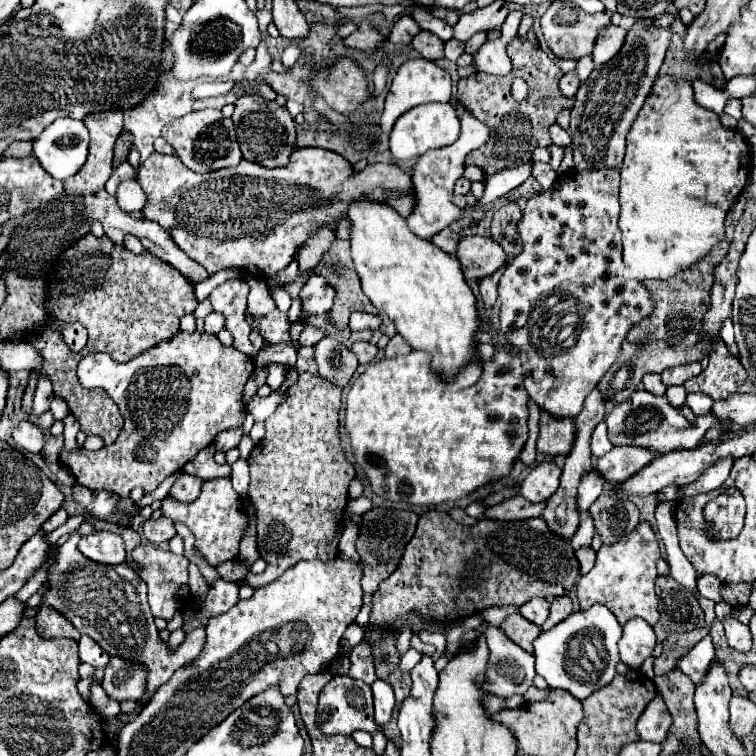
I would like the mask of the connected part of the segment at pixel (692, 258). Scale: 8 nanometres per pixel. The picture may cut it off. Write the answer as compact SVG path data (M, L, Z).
M657 77L653 83L653 89L649 93L649 97L645 99L643 107L637 113L637 119L633 121L629 133L627 133L627 153L621 165L621 195L619 195L619 203L621 203L621 217L619 217L619 229L623 235L623 263L627 267L625 275L629 279L637 279L637 281L645 281L645 279L669 279L685 269L689 269L693 263L697 263L699 259L703 259L715 245L719 245L719 239L723 239L725 235L725 215L731 209L735 197L743 191L747 177L749 177L749 163L751 163L751 155L749 155L749 145L745 141L745 137L737 131L737 129L725 129L719 123L717 113L701 107L695 97L693 97L693 87L689 81L679 79L679 77Z

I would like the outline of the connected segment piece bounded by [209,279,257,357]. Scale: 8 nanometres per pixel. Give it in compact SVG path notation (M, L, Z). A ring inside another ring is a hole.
M231 279L213 289L209 295L213 309L225 315L227 329L233 335L233 343L237 345L239 351L245 355L253 357L257 351L253 349L249 341L251 327L245 321L245 309L247 309L247 295L249 295L249 285L243 279Z

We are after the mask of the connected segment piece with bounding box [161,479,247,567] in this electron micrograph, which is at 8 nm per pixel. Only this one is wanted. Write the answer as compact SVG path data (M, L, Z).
M211 479L201 487L201 495L193 503L179 503L171 497L163 499L161 507L165 517L173 517L183 521L189 531L195 535L195 547L201 551L205 561L211 567L221 565L223 561L233 561L239 555L239 541L247 527L245 513L241 509L241 501L237 491L231 487L231 479Z

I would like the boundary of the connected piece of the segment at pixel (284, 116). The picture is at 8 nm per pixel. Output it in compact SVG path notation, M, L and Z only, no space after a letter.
M243 95L235 101L235 111L231 119L235 123L237 141L241 145L243 159L259 163L267 169L285 167L289 163L291 151L297 147L295 139L297 135L295 135L295 121L291 119L285 105L267 101L261 95Z

